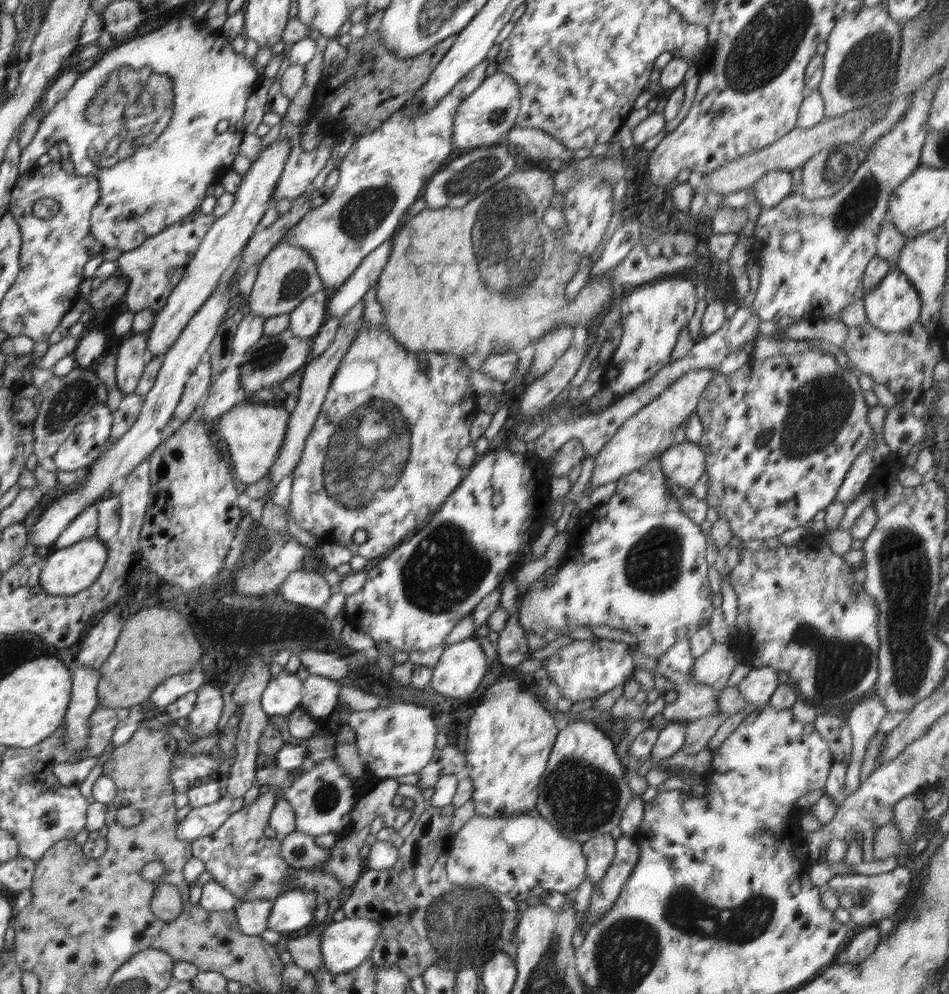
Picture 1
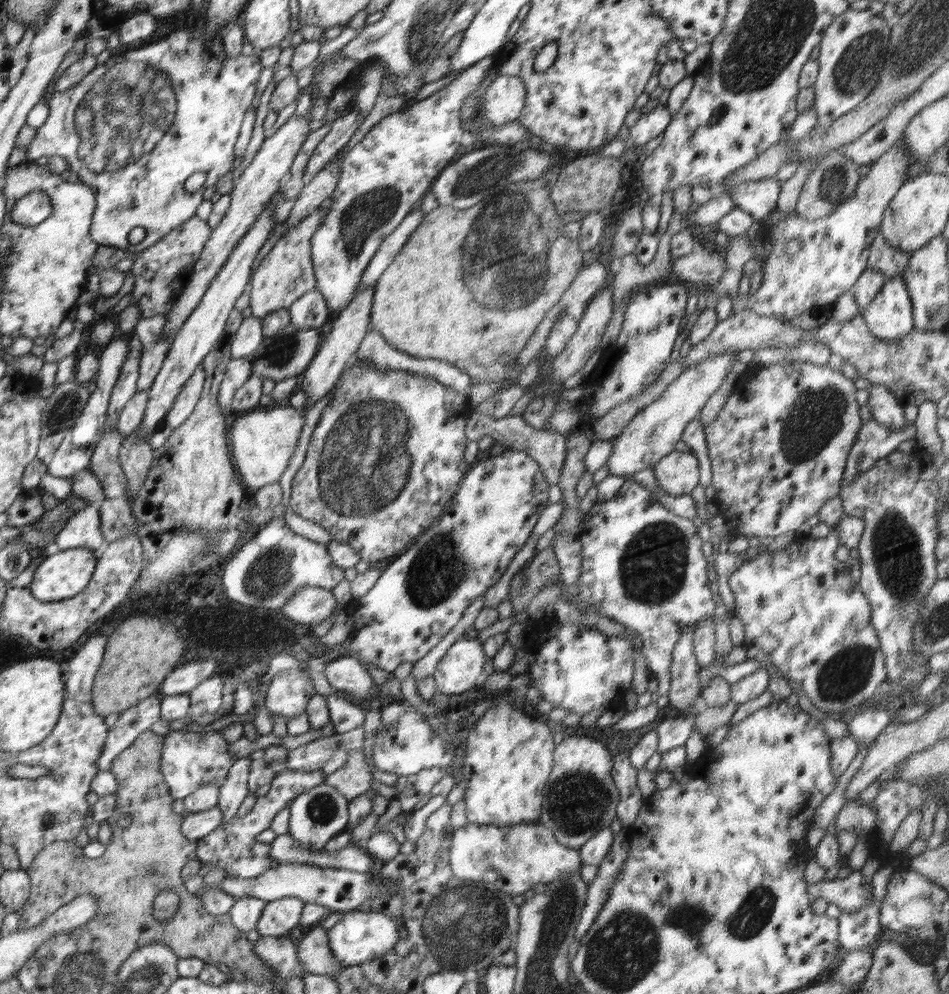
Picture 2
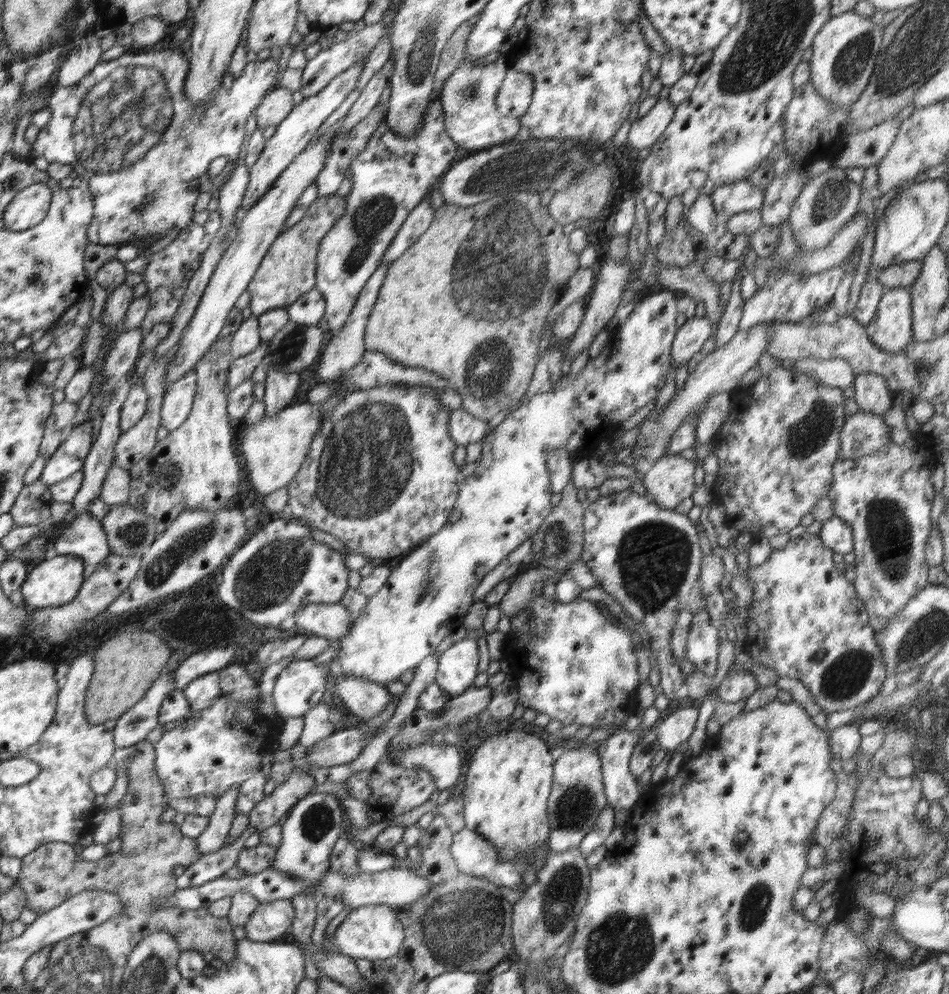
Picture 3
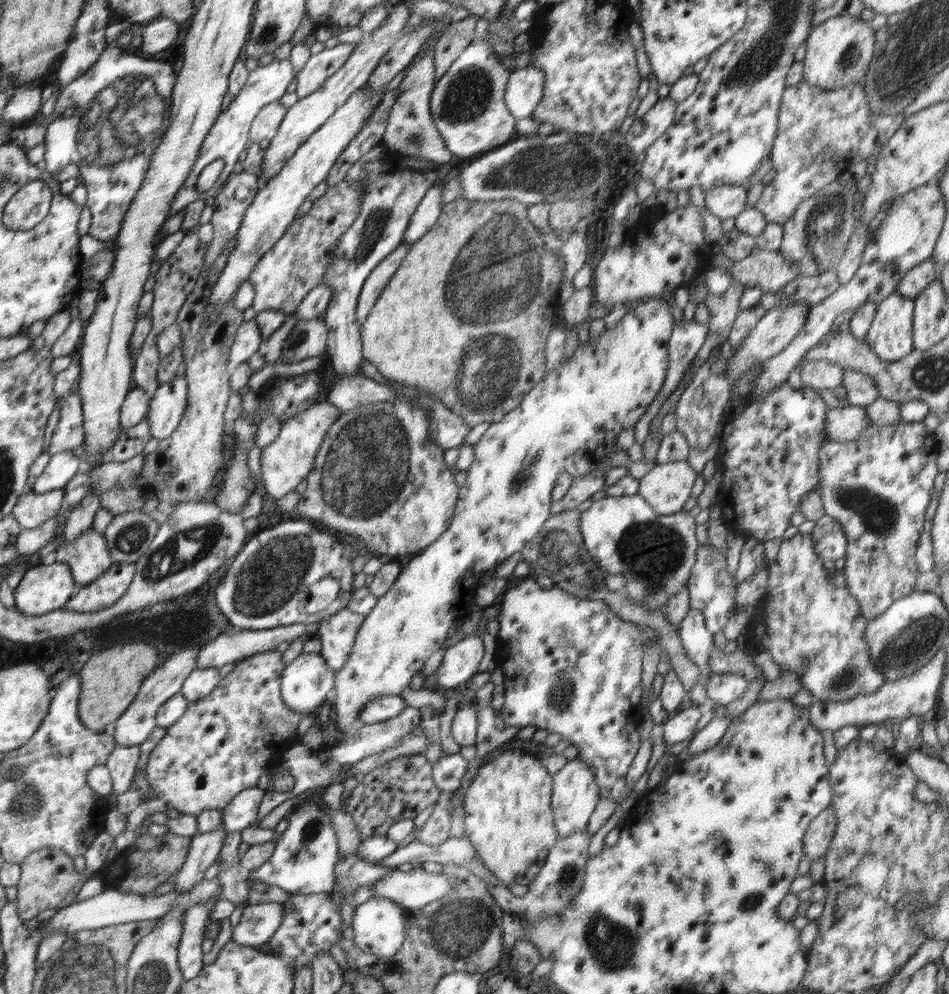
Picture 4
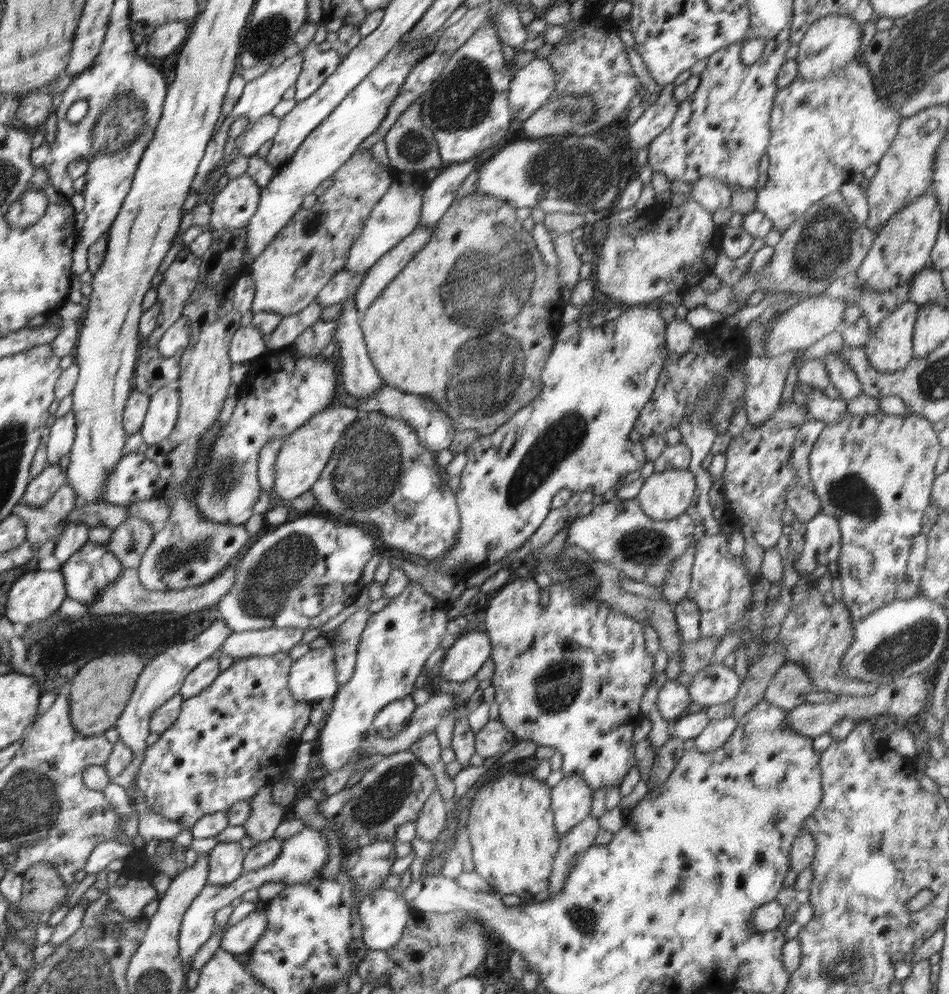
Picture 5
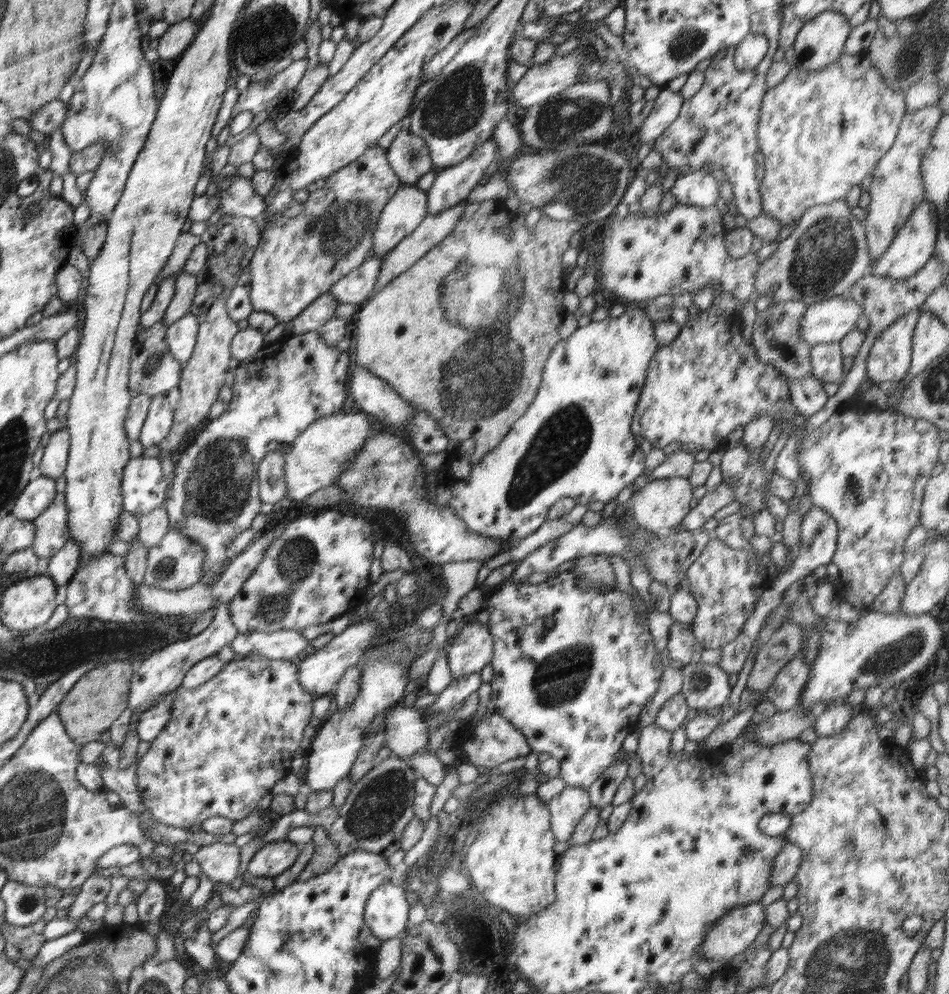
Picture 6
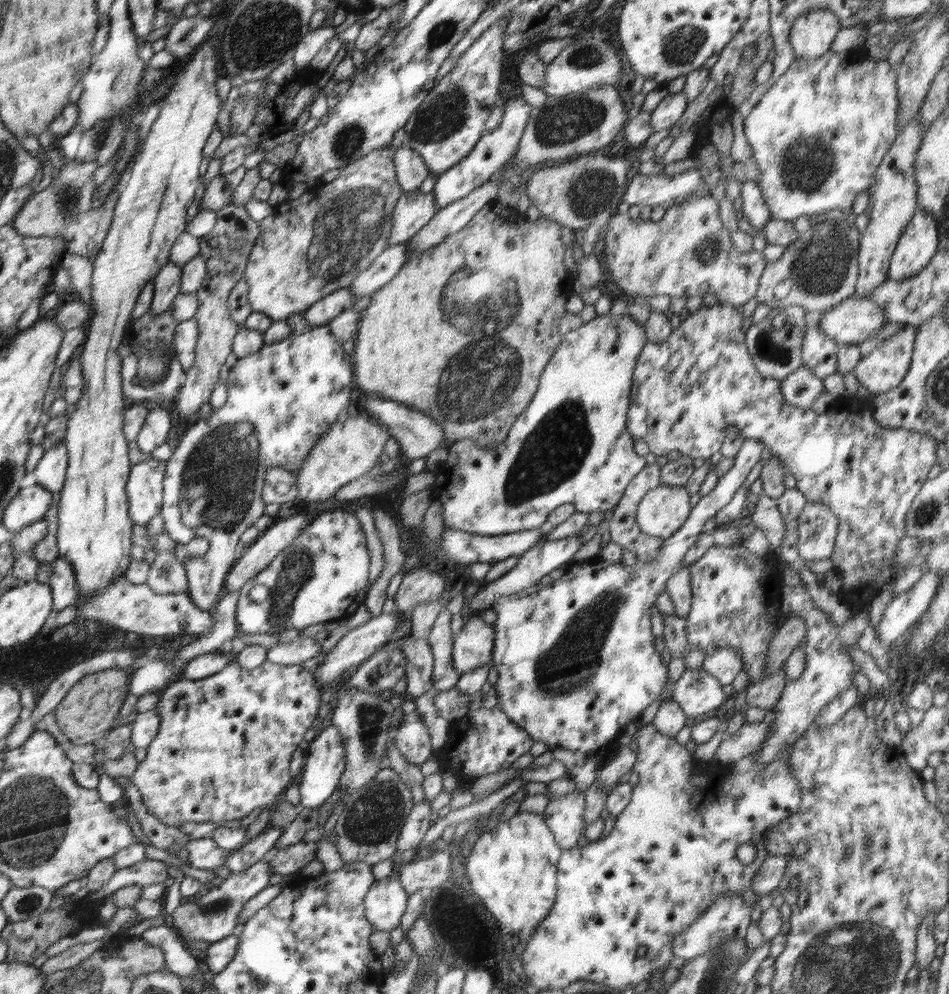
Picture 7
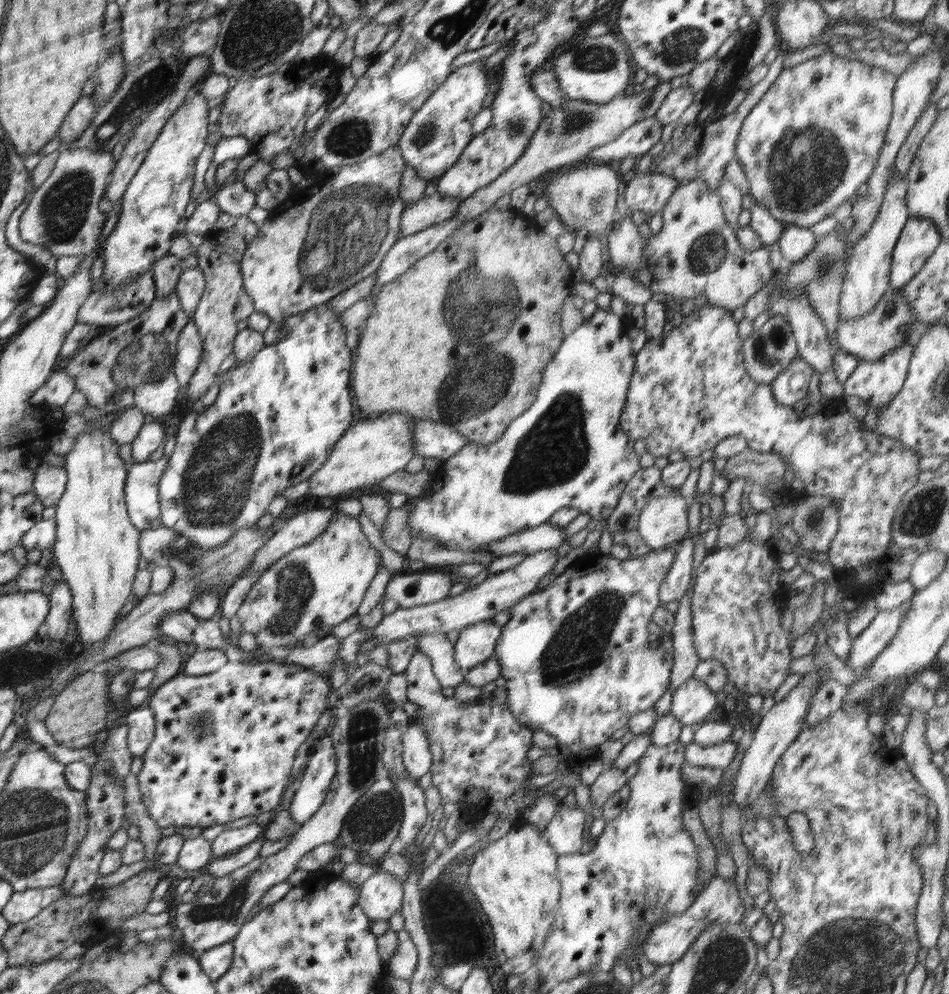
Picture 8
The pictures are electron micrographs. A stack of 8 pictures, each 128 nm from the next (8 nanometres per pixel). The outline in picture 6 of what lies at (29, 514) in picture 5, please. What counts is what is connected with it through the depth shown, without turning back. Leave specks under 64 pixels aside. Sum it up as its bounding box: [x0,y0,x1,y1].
[31,492,70,559]

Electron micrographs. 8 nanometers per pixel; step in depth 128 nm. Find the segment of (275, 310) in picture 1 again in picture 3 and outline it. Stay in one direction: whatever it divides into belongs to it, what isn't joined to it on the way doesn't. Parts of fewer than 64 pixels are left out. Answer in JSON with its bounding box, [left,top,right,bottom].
[247,193,344,317]

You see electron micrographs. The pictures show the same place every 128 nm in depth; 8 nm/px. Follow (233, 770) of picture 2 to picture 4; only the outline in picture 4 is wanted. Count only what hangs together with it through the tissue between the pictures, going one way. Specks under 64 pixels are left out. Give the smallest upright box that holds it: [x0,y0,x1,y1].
[171,823,227,892]

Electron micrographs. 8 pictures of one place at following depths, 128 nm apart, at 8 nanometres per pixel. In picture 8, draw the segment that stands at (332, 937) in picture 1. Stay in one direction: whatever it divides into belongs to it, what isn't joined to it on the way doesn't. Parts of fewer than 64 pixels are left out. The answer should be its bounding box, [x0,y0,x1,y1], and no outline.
[357,871,403,921]

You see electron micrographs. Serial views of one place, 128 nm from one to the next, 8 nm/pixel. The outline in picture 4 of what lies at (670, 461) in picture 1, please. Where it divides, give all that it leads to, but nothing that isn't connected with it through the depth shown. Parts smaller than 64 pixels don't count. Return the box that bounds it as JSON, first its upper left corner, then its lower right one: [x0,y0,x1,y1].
[638,461,696,514]

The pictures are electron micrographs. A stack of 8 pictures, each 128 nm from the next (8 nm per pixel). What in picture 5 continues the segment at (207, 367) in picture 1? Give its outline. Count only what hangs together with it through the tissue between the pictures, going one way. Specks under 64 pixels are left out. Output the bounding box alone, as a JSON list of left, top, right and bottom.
[139,380,179,445]

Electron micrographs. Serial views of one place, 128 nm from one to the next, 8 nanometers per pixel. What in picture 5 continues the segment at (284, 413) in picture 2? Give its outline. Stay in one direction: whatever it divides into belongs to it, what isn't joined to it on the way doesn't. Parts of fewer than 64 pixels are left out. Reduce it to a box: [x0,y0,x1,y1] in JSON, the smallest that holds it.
[274,405,358,500]

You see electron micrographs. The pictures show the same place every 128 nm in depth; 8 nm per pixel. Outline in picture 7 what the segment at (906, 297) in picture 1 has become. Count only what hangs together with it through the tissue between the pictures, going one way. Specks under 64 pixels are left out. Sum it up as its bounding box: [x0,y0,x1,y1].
[854,324,917,395]

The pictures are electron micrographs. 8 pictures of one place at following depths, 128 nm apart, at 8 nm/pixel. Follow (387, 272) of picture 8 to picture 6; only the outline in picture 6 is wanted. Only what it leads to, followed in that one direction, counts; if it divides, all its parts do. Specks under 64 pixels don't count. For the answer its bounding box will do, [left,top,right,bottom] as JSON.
[329,255,383,304]

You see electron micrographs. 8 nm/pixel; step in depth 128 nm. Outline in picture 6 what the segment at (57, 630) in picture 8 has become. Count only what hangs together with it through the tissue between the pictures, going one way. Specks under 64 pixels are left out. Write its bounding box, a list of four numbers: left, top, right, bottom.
[46,538,81,595]

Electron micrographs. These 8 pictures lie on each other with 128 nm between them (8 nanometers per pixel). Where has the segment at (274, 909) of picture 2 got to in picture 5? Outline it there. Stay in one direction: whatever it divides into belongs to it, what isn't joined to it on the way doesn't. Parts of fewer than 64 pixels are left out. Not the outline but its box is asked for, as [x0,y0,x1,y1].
[220,907,267,956]

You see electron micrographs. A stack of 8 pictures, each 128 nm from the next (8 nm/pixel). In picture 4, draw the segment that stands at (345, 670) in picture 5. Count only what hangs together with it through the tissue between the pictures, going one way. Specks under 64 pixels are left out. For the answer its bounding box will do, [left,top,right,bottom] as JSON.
[315,608,365,672]

